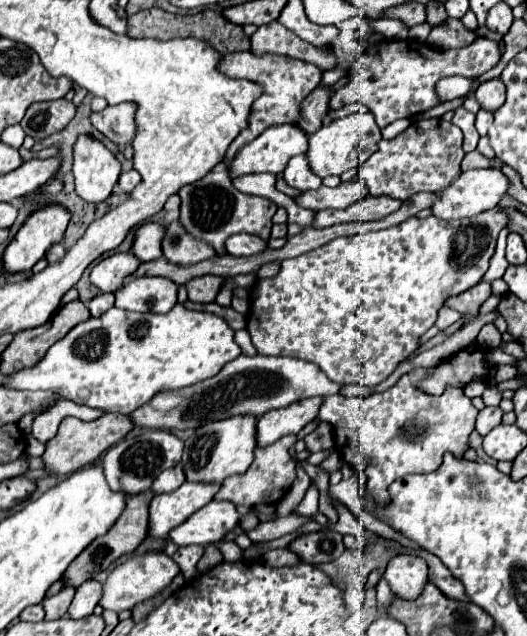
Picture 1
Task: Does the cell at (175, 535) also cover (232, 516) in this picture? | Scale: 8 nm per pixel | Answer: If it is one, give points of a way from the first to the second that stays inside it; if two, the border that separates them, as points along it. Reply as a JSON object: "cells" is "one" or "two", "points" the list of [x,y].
{"cells":"one","points":[[221,516]]}

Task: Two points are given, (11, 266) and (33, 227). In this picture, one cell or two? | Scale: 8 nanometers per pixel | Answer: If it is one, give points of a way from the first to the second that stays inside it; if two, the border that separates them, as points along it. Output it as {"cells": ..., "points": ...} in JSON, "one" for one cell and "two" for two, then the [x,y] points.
{"cells":"one","points":[[20,246]]}

